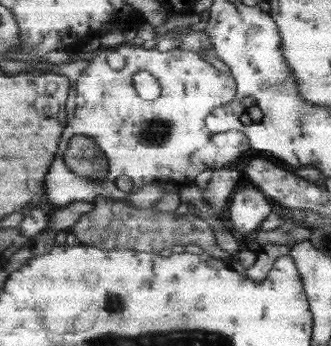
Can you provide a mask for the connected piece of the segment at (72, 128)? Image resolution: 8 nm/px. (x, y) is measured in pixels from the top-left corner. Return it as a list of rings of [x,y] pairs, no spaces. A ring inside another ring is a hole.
[[[122,45],[115,50],[126,59],[126,65],[121,70],[110,67],[110,63],[108,63],[110,51],[97,52],[78,79],[75,117],[69,122],[68,129],[62,137],[60,157],[56,157],[56,165],[52,167],[52,173],[48,175],[48,196],[54,206],[63,208],[74,201],[88,201],[88,203],[94,204],[96,198],[100,198],[100,194],[114,198],[127,197],[130,193],[138,193],[147,183],[194,184],[200,173],[204,173],[208,169],[215,171],[226,166],[230,167],[238,161],[238,157],[243,152],[253,148],[246,133],[238,131],[238,129],[214,133],[207,125],[207,117],[212,112],[227,107],[237,99],[239,83],[236,77],[218,71],[212,63],[208,63],[198,53],[188,53],[179,47],[162,52],[157,48],[145,49],[143,46]],[[144,70],[151,71],[162,83],[164,94],[156,101],[144,99],[136,88],[134,76]],[[77,135],[96,138],[102,149],[107,152],[110,173],[106,177],[106,181],[82,177],[80,173],[74,173],[74,169],[70,169],[64,153],[68,151],[72,138]],[[122,175],[128,175],[133,179],[131,192],[122,191],[116,186],[116,181]]]

